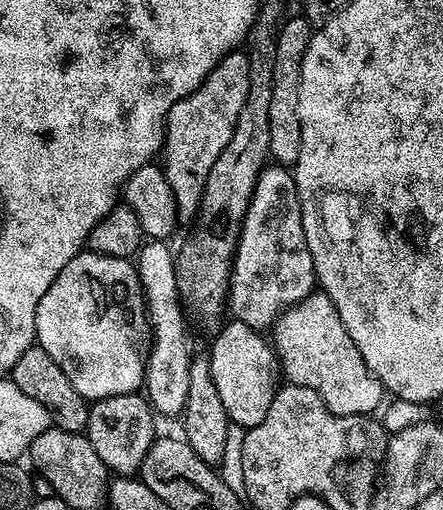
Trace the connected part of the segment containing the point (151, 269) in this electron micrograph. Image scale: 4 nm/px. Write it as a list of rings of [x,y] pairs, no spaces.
[[[148,240],[141,245],[134,258],[136,275],[144,293],[146,321],[150,327],[150,349],[146,354],[144,386],[146,397],[155,413],[176,414],[183,411],[188,387],[188,338],[184,335],[185,311],[182,309],[178,284],[176,283],[176,259],[168,251],[164,240]]]

